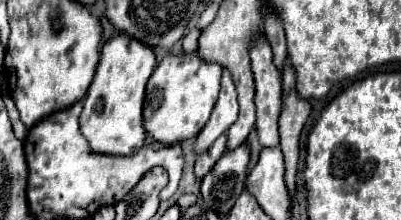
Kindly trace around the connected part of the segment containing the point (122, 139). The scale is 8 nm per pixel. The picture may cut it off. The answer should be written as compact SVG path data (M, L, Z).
M114 35L104 43L100 63L94 81L84 97L84 109L80 115L80 131L86 137L90 149L102 155L134 155L146 141L142 127L142 103L146 83L156 67L156 57L150 47L126 39L126 35Z

